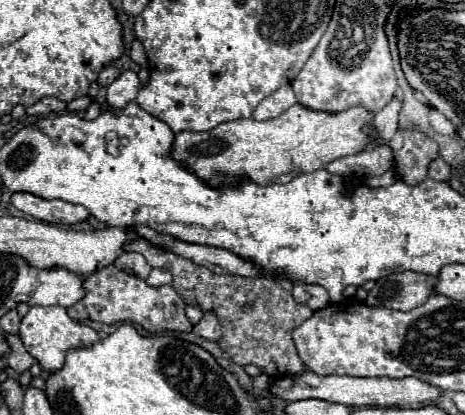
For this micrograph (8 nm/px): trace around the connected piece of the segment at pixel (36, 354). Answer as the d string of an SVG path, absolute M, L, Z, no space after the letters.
M31 306L29 314L21 322L19 336L27 352L39 362L39 366L47 374L55 372L55 368L63 368L63 360L69 348L89 348L91 344L95 344L95 340L99 340L93 328L87 328L87 324L71 320L63 306Z

